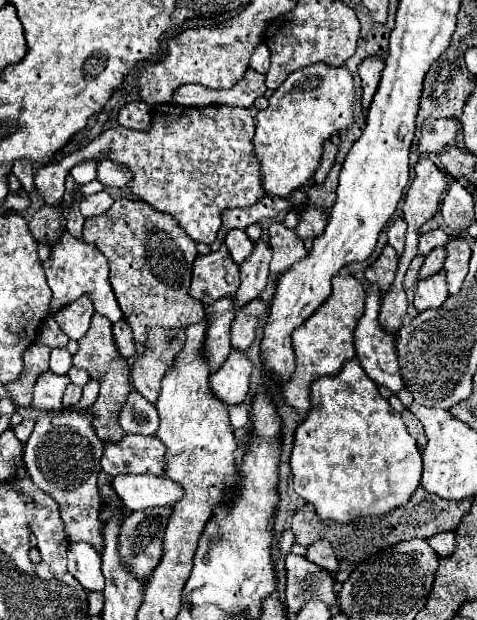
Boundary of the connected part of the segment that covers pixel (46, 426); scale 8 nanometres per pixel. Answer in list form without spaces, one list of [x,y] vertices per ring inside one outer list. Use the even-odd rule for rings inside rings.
[[[89,410],[83,412],[55,412],[55,414],[47,414],[41,412],[37,422],[35,422],[35,430],[31,434],[31,438],[25,444],[25,466],[27,466],[27,474],[33,480],[33,484],[37,488],[41,488],[45,494],[49,494],[51,498],[55,498],[55,502],[59,504],[59,512],[65,524],[65,534],[69,536],[71,542],[87,542],[91,544],[97,552],[103,552],[103,536],[101,536],[101,522],[97,518],[99,514],[99,506],[101,506],[101,496],[97,492],[97,474],[101,472],[101,454],[103,454],[103,442],[95,436],[95,432],[91,430],[91,414]]]

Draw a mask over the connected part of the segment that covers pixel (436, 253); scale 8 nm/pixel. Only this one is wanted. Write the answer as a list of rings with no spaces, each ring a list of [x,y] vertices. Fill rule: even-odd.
[[[435,248],[429,256],[425,256],[425,262],[423,262],[423,266],[421,266],[421,270],[419,270],[419,282],[421,280],[425,280],[425,278],[429,278],[431,274],[435,274],[435,272],[439,272],[441,268],[443,268],[443,262],[445,262],[445,256],[447,256],[447,252],[445,252],[445,248]]]

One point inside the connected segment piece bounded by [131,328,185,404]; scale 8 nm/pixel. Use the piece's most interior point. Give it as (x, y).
(162, 346)

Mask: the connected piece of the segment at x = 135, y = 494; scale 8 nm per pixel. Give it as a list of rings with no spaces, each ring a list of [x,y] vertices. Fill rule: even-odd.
[[[127,474],[115,476],[113,488],[129,510],[145,510],[153,506],[175,506],[183,496],[183,488],[167,476]]]

